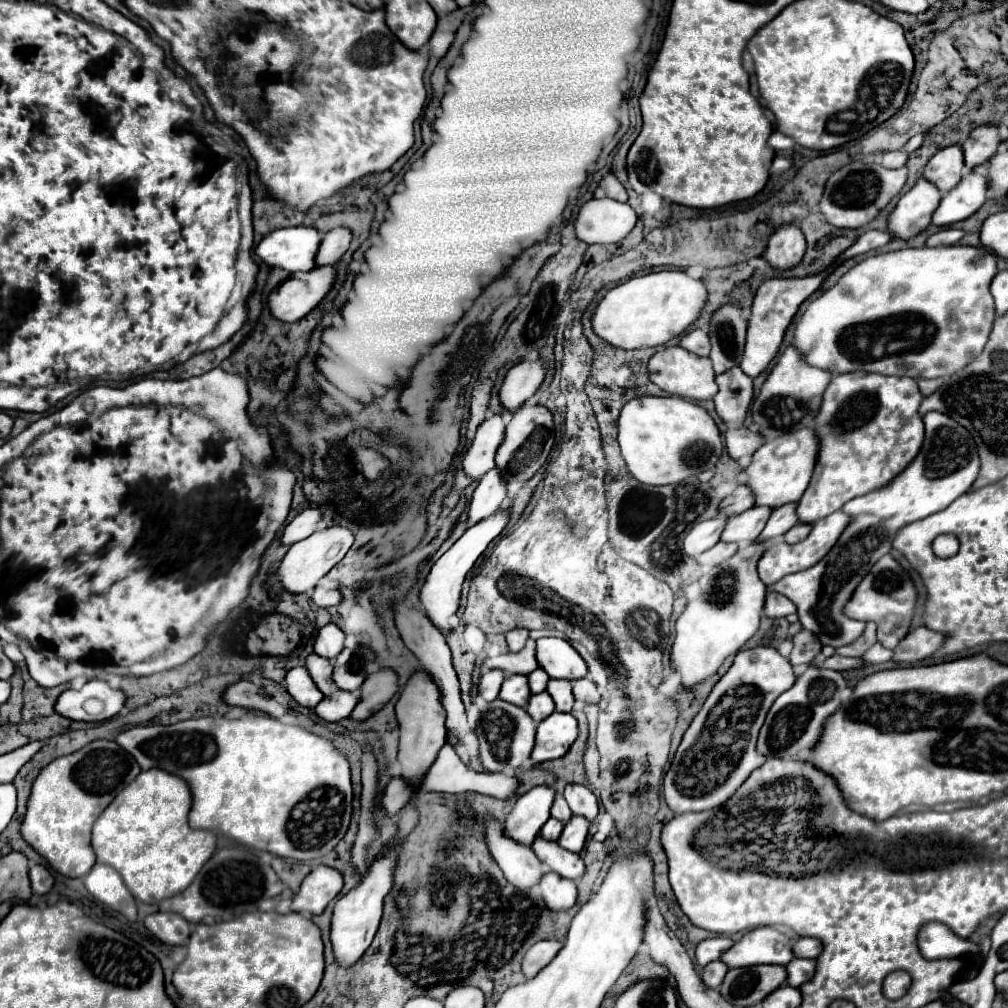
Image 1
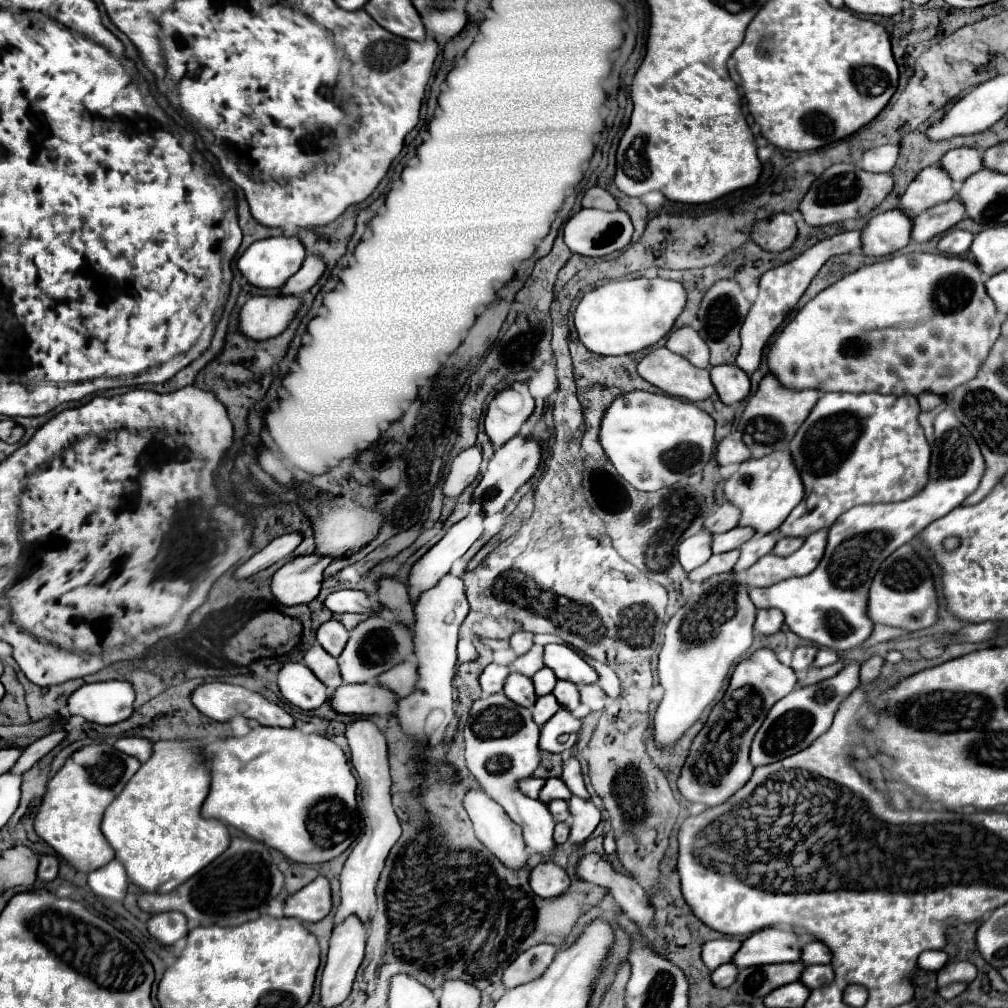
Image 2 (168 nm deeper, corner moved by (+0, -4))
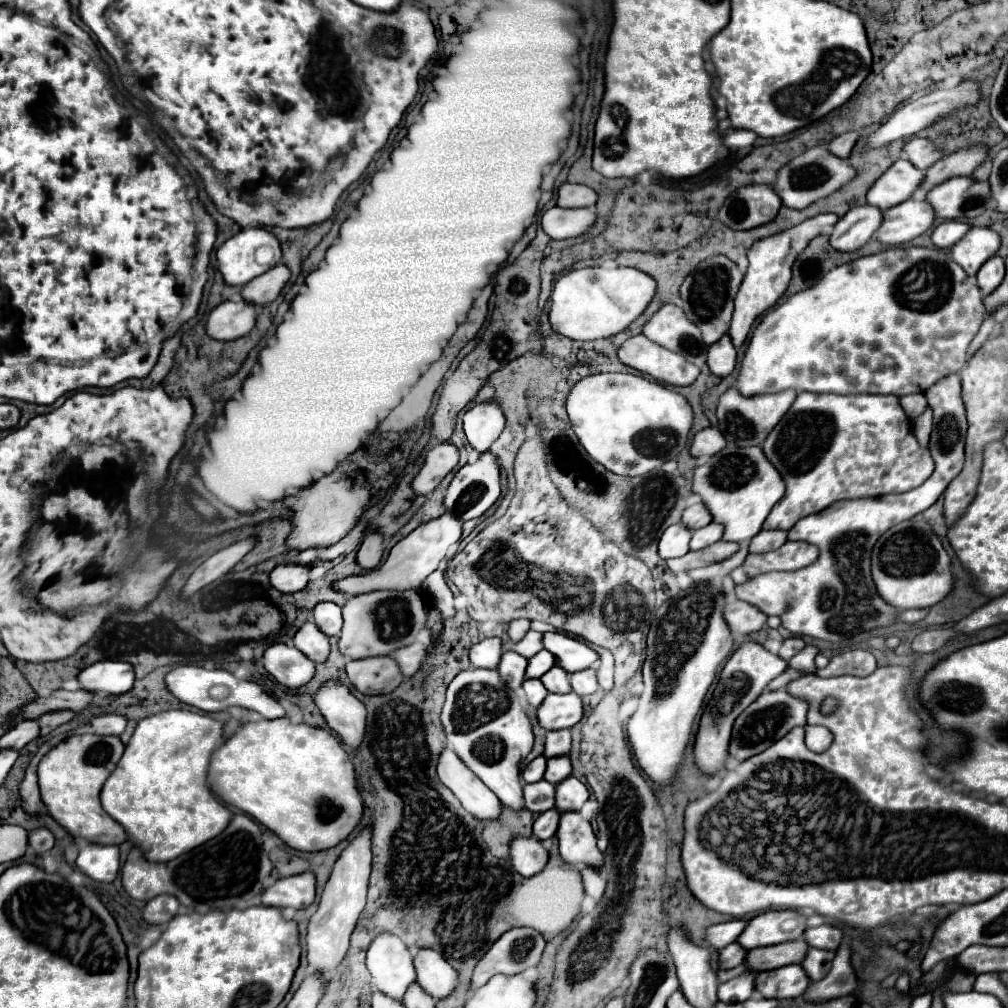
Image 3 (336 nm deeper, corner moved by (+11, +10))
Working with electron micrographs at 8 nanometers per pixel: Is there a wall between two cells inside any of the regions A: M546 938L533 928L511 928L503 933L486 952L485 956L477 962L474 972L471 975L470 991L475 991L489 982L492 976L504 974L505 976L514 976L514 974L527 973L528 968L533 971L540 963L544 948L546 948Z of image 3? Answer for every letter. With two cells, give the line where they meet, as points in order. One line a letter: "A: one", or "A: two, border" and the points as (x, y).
A: one

